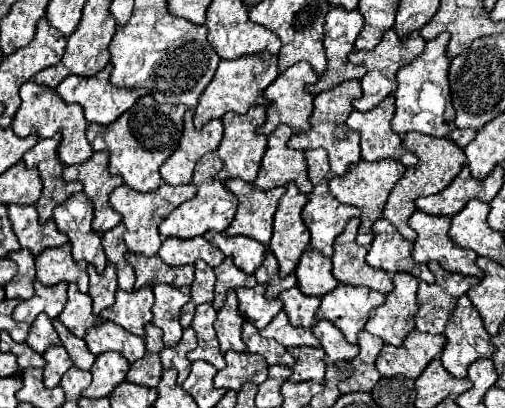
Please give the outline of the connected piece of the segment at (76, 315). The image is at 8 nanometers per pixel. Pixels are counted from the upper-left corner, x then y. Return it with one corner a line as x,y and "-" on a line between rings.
68,284
66,308
58,318
78,338
86,338
86,334
98,326
98,318
92,314
92,300
82,294
76,284

